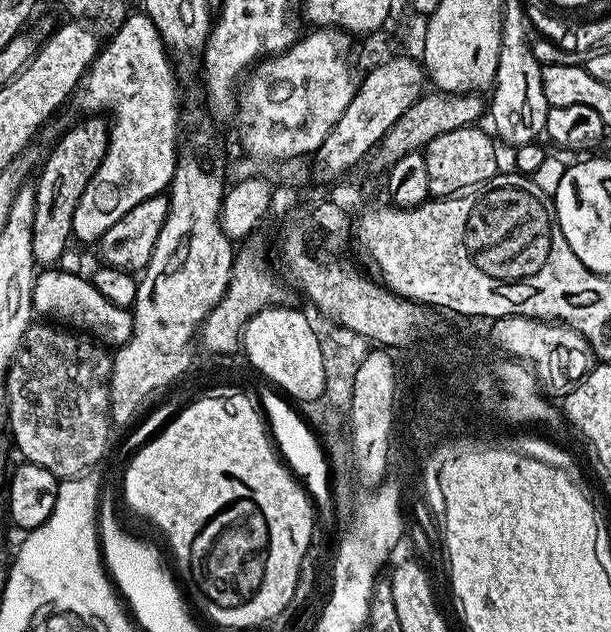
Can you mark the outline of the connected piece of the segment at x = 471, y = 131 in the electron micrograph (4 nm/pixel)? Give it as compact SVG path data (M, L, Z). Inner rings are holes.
M474 125L445 132L434 138L422 151L428 172L428 192L431 196L449 198L452 194L469 190L500 173L499 158L495 155L496 139L479 129L478 125Z

